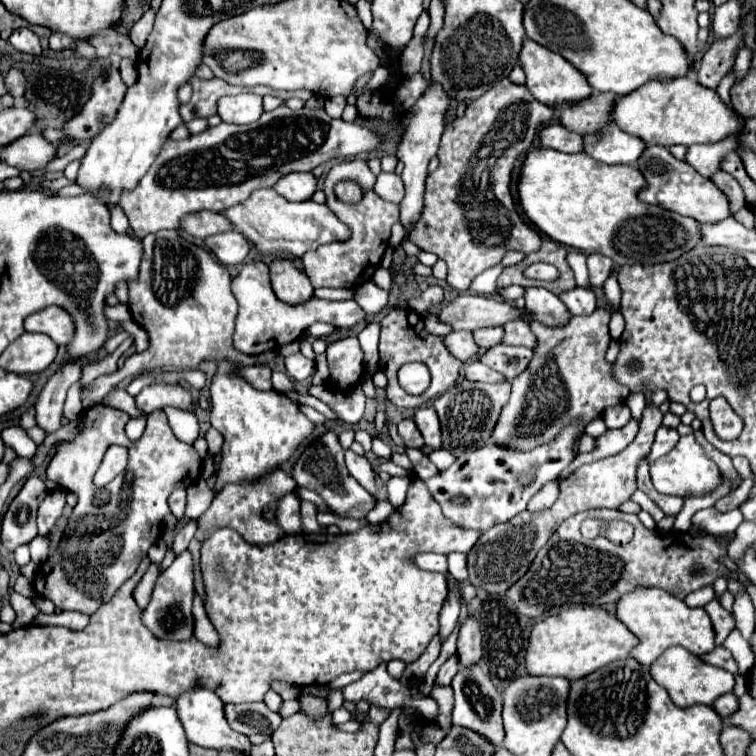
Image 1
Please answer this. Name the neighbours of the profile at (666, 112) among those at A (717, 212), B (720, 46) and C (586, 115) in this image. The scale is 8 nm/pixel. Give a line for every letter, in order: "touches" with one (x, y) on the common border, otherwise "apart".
A: touches (658, 145)
B: touches (703, 85)
C: touches (611, 109)

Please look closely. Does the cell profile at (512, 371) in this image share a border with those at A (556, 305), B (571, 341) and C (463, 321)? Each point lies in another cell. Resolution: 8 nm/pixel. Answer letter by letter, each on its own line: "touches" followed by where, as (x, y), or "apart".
A: apart
B: touches (526, 366)
C: apart

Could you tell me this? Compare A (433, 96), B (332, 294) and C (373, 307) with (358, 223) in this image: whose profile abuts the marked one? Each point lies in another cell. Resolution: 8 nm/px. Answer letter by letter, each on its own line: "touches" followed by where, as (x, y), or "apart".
A: touches (399, 212)
B: touches (335, 287)
C: touches (362, 282)

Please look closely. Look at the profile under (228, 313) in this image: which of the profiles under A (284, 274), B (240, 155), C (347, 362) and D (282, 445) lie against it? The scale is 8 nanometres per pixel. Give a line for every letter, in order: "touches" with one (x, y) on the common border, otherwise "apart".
A: apart
B: touches (160, 230)
C: apart
D: touches (229, 362)

